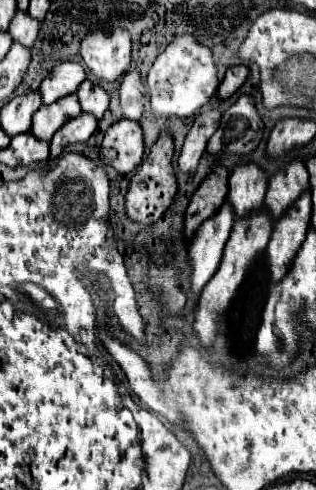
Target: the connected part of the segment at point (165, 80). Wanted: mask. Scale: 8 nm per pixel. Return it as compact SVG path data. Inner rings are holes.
M192 35L176 37L166 47L166 51L158 55L152 69L148 71L146 85L148 85L150 109L154 115L186 119L210 101L218 83L220 81L216 77L216 67L214 67L210 49L202 43L198 43Z

